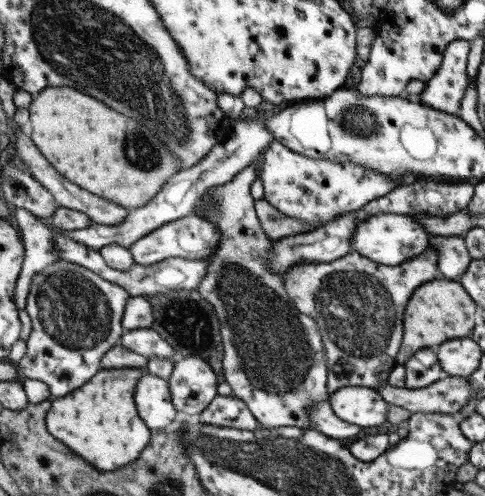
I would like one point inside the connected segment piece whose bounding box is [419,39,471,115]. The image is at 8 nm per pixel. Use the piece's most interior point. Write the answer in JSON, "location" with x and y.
{"location":[445,90]}

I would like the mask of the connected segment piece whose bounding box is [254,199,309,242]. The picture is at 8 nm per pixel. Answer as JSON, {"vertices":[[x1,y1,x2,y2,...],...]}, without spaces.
{"vertices":[[266,200,256,201,254,206,259,224,271,241,278,242,278,240,288,238,288,236,309,232,304,221,284,216]]}

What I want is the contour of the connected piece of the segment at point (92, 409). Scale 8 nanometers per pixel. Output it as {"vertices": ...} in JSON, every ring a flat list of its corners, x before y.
{"vertices":[[146,367,102,368,85,385,63,397,52,398,45,418,48,432,100,472,130,465,150,442,150,429,139,417,134,393]]}

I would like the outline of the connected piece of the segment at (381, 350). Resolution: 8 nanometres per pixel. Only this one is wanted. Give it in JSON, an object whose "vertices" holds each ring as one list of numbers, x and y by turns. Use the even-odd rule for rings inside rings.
{"vertices":[[428,248,422,254,397,266,387,266,373,262,359,252,350,251,334,262,320,264,296,264,296,268,284,273,284,288,288,298,302,313,307,314,319,326,327,360,327,391,332,394,345,386,374,389,378,383,386,382,390,371,397,364,396,357,402,336,404,336,404,308,419,286,436,280,439,276,438,257,434,249]]}

